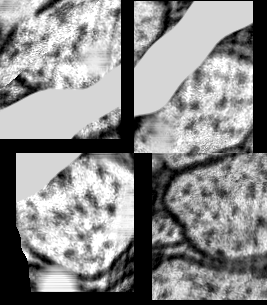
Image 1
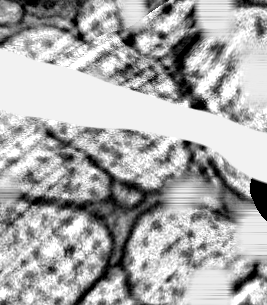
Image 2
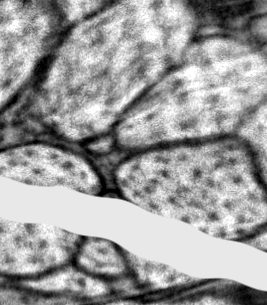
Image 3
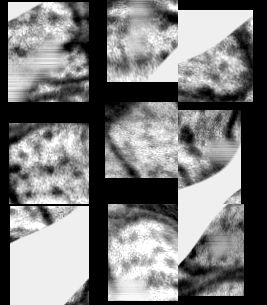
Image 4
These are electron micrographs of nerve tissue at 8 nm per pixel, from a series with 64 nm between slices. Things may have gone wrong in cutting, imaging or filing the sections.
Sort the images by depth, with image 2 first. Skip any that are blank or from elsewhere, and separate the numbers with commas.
2, 3, 1, 4

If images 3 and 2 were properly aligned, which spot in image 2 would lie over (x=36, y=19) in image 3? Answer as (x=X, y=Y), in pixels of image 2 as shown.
(x=211, y=50)

